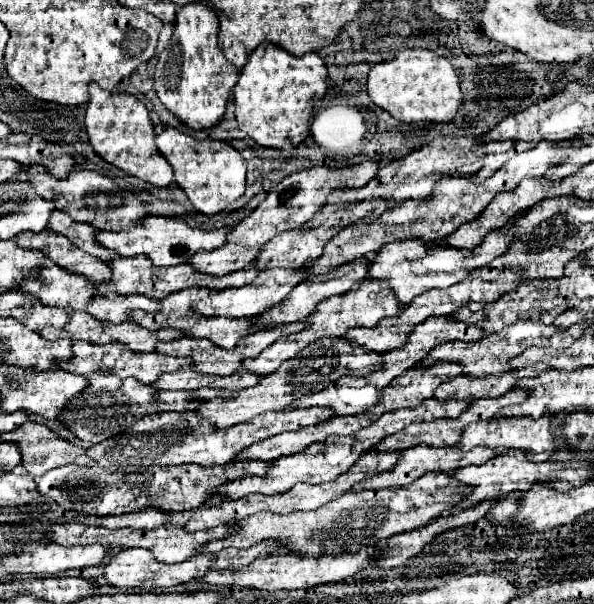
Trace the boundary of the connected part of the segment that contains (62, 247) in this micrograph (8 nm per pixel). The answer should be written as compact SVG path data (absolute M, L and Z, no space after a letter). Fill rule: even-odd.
M50 229L40 231L40 233L24 231L22 235L16 237L16 245L24 247L24 249L42 251L58 267L62 267L70 273L76 273L76 275L84 275L90 283L102 283L102 281L110 279L110 267L106 267L106 263L102 259L88 255L84 251L78 251L78 247L74 247L74 243L70 243L70 239L66 239L64 235L58 235Z

